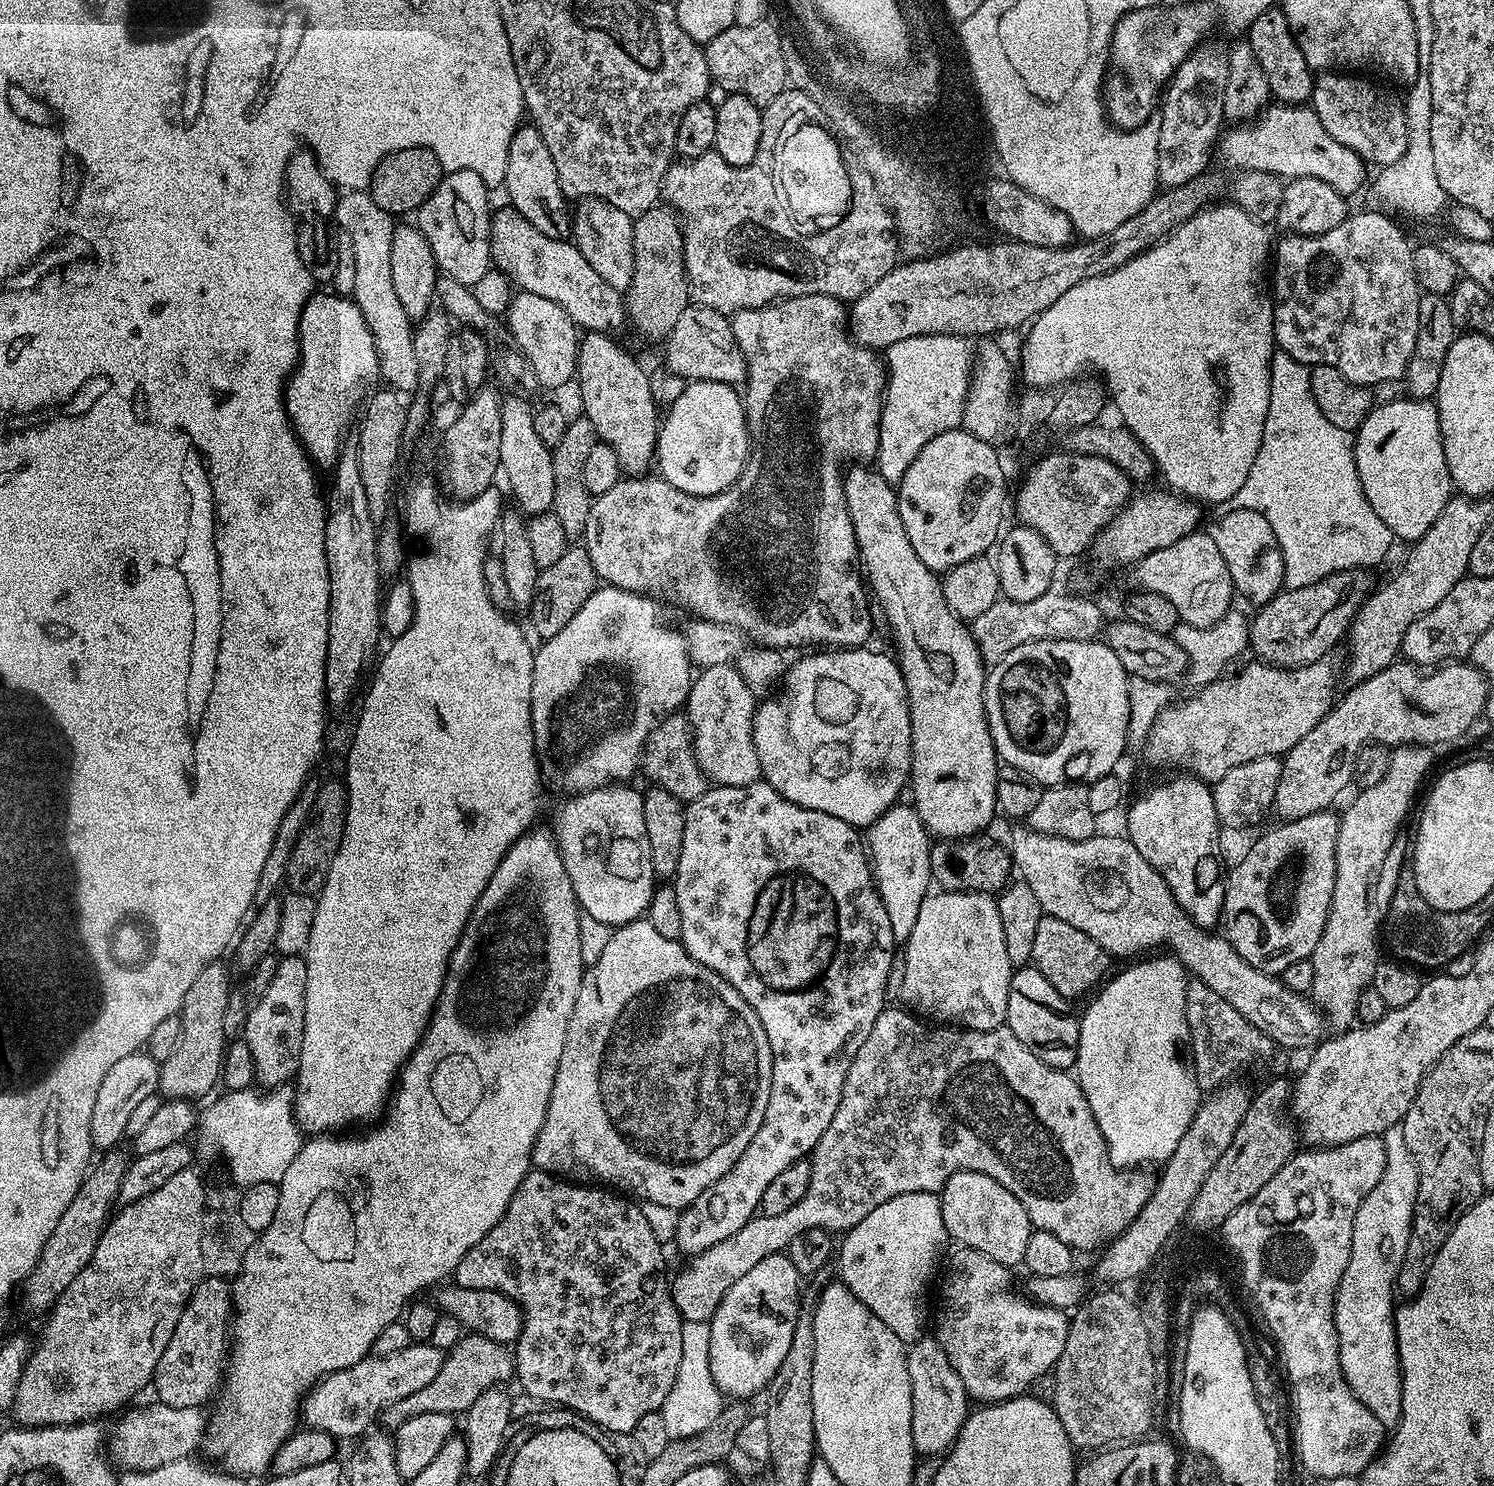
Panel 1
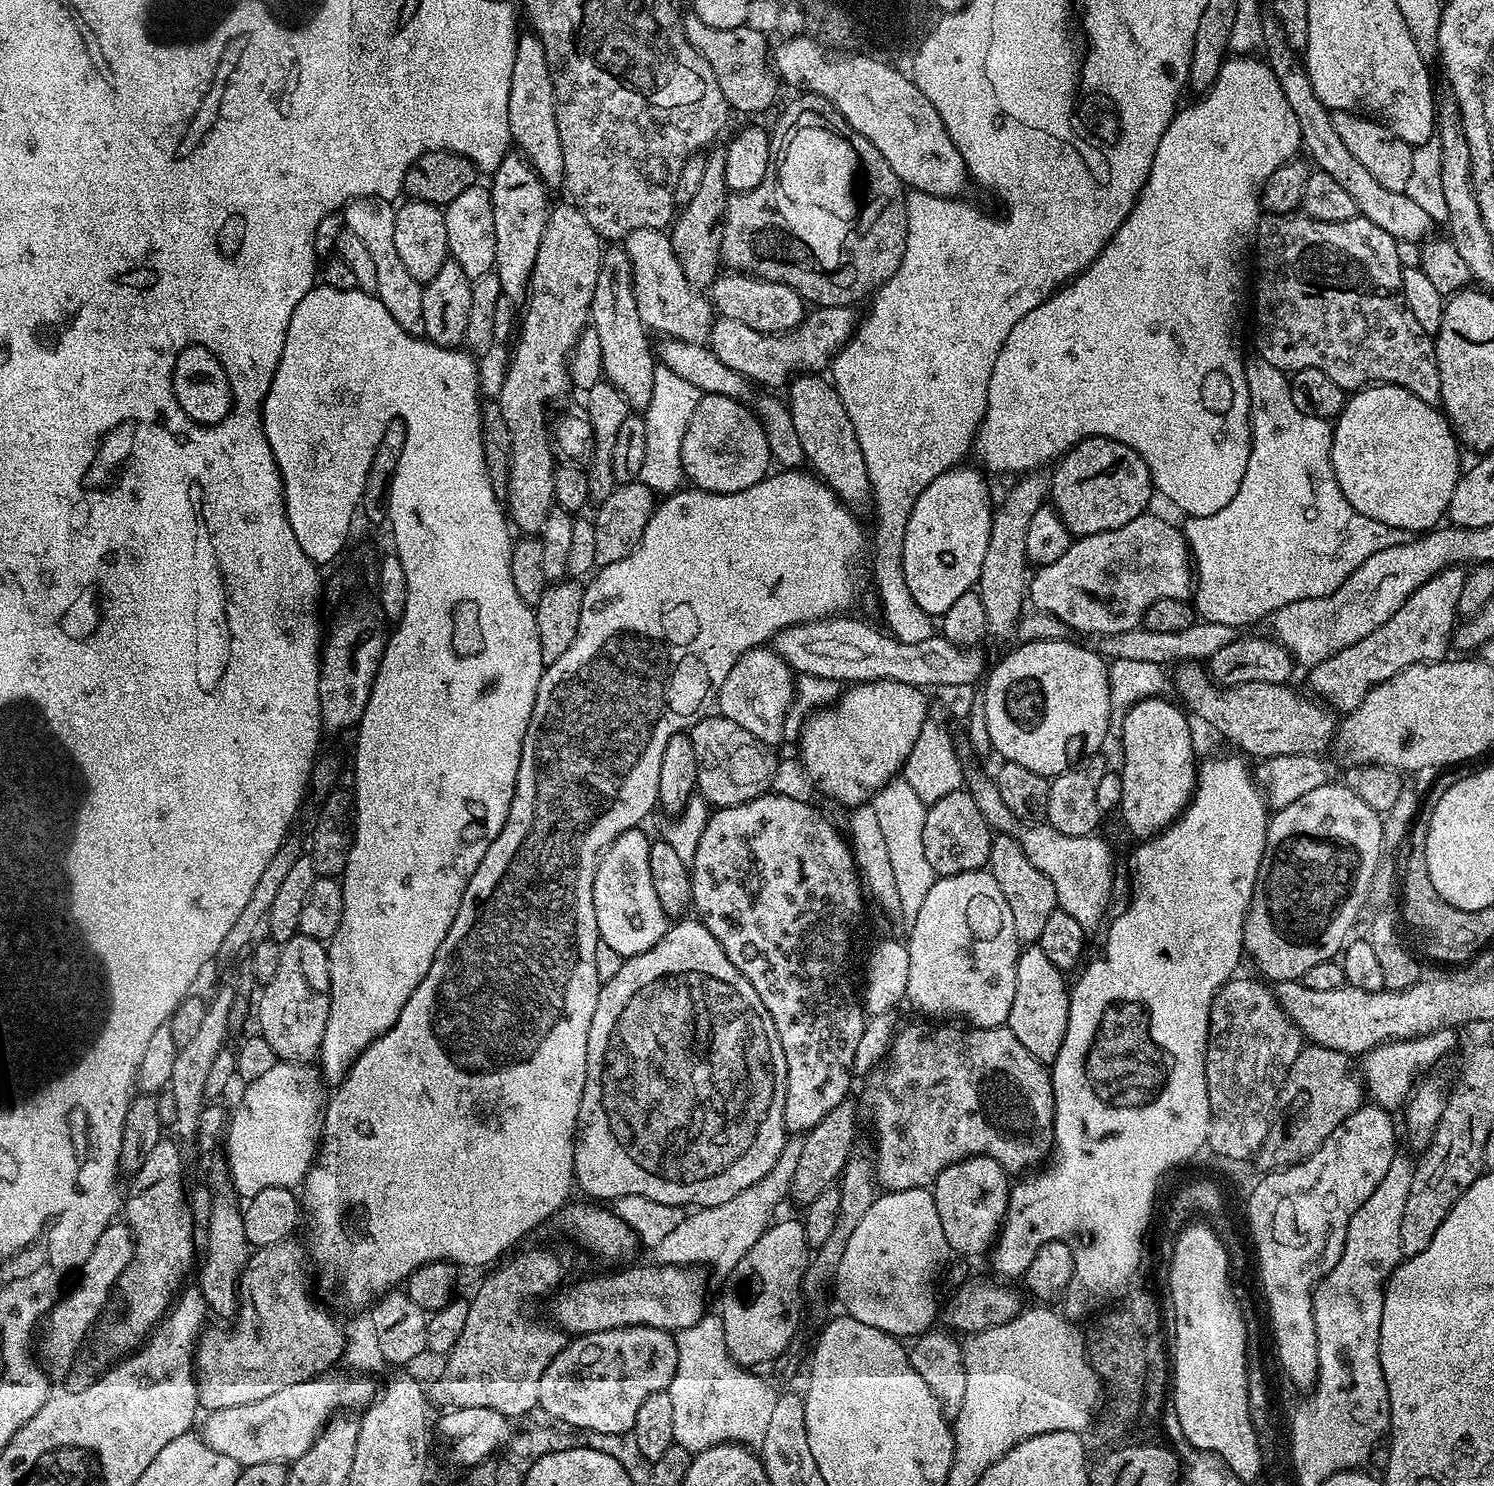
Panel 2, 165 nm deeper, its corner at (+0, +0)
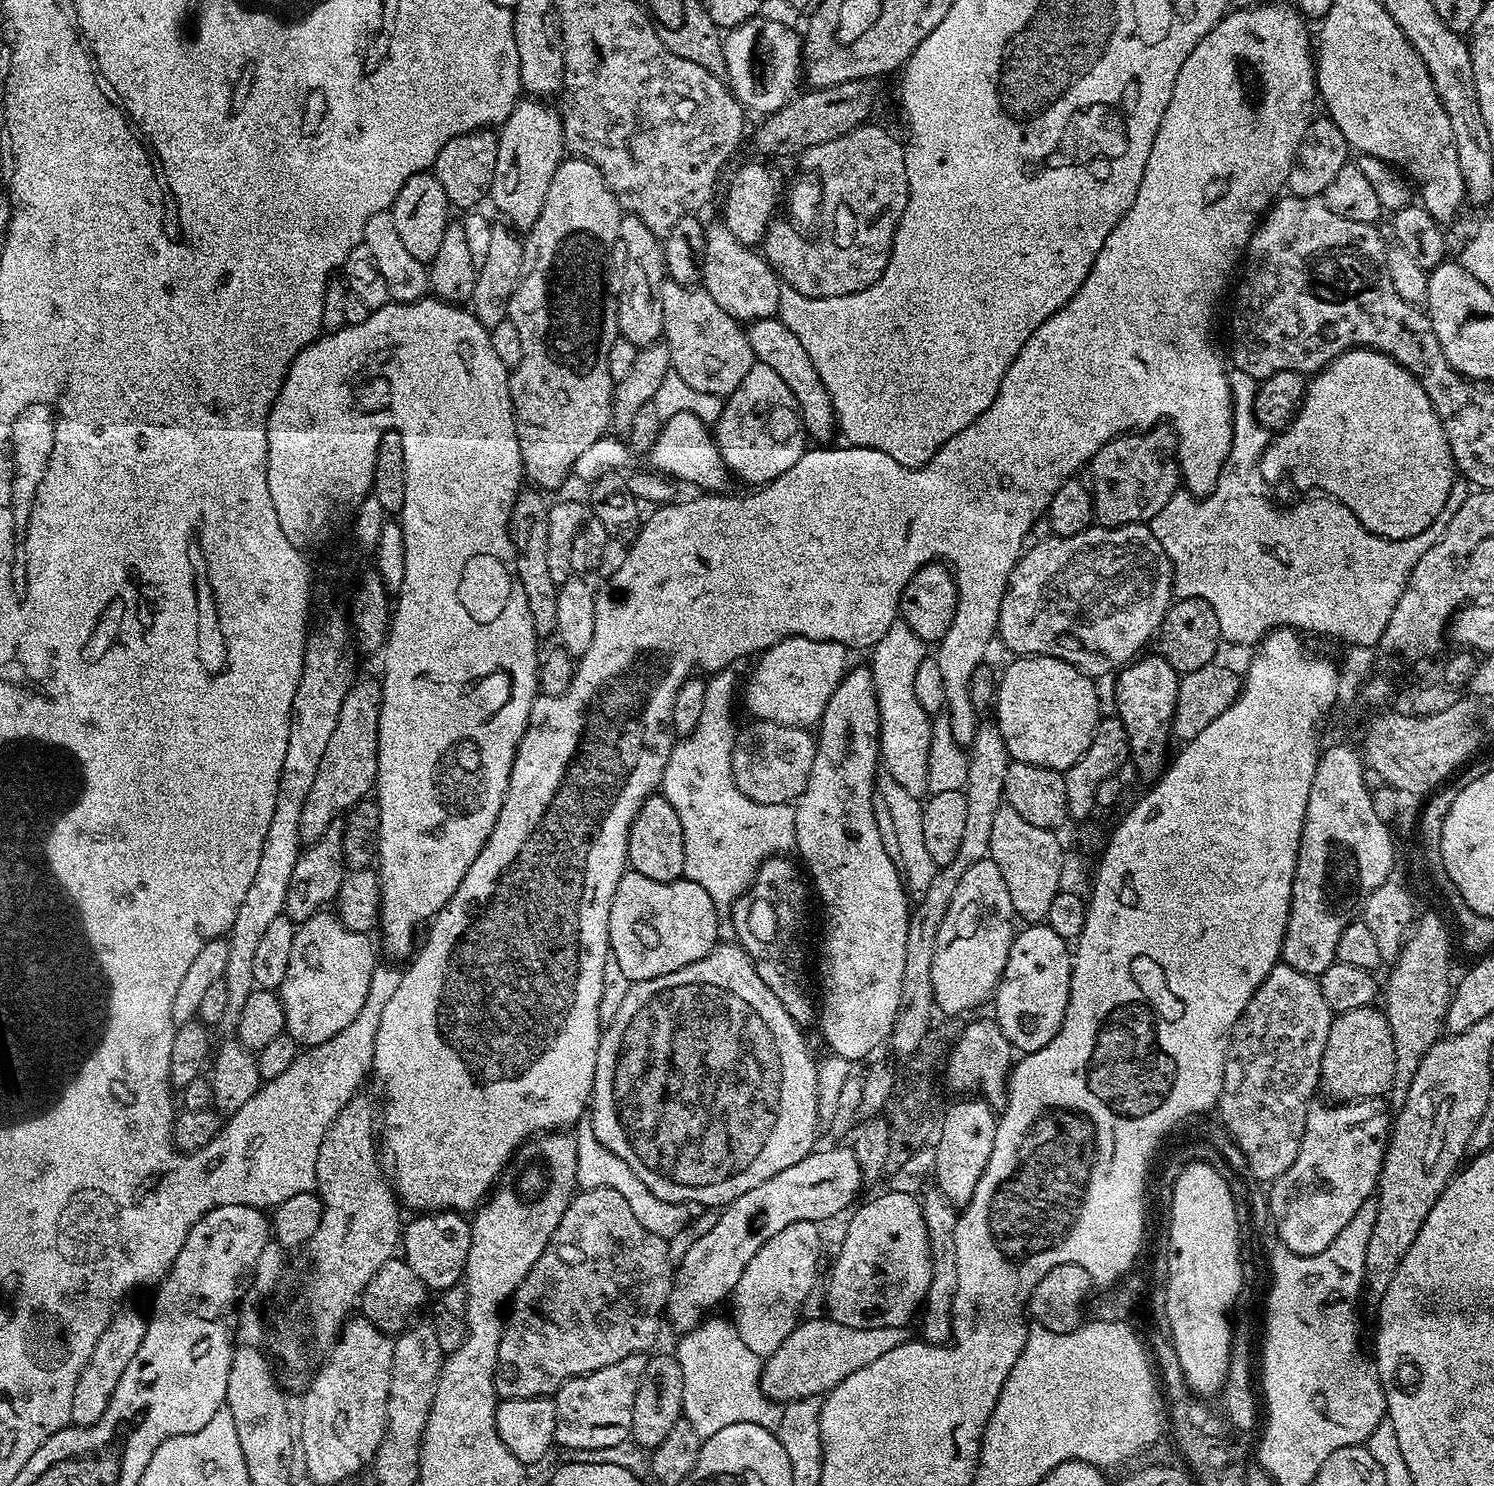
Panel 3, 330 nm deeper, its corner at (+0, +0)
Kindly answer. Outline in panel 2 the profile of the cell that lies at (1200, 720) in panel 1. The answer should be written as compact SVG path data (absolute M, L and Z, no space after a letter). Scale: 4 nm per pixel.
M1460 566L1443 568L1437 576L1418 586L1404 605L1378 626L1378 630L1354 642L1354 646L1326 658L1326 662L1314 665L1307 673L1311 691L1337 713L1347 714L1359 706L1374 686L1394 678L1394 674L1408 666L1445 659L1458 624L1458 600L1465 575L1465 569Z

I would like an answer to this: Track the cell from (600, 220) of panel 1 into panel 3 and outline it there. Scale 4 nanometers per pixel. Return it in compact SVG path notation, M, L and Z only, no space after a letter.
M665 279L660 297L664 315L662 340L670 350L672 371L676 372L687 386L701 391L703 395L727 398L731 392L738 390L742 378L746 378L746 374L750 374L753 364L757 363L757 358L752 353L752 347L748 341L748 333L742 327L741 321L726 314L726 310L722 310L722 306L718 306L718 302L714 302L714 298L710 298L710 294L700 286L679 284L673 280Z

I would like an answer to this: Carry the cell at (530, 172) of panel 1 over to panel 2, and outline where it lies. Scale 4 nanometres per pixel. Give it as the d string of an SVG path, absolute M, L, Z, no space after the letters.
M531 30L517 35L514 54L514 74L510 74L510 106L508 125L511 143L517 144L519 155L531 164L534 171L549 189L559 189L564 183L562 162L562 138L558 138L554 82L550 78L550 66L546 62L546 50Z

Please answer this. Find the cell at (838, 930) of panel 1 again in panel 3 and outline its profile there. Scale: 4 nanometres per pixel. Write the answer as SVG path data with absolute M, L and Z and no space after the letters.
M787 855L771 856L765 860L762 867L756 872L756 879L752 887L738 897L736 903L730 909L732 915L732 928L736 931L735 939L738 941L744 953L752 959L753 966L758 970L758 978L770 986L770 994L786 1006L786 1014L794 1018L794 1022L801 1026L815 1021L818 1016L818 1008L814 1003L814 996L808 993L808 896L810 900L810 888L806 883L805 873L801 865L795 859L787 860Z

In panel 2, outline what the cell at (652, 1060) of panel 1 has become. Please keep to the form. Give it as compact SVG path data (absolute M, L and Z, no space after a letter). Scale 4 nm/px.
M680 918L669 927L667 934L650 950L637 956L629 956L614 978L603 981L598 994L598 1006L594 1006L594 1018L590 1018L590 1034L586 1038L586 1086L582 1090L576 1145L574 1146L575 1187L585 1192L585 1197L596 1202L614 1202L623 1196L650 1198L650 1202L662 1202L670 1206L695 1206L697 1209L718 1206L729 1202L736 1194L765 1178L782 1153L789 1139L784 1124L786 1110L786 1054L782 1054L782 1042L778 1042L778 1030L774 1030L772 1015L762 1006L758 990L740 973L738 966L726 958L726 950L718 946L718 938L706 930L696 918Z

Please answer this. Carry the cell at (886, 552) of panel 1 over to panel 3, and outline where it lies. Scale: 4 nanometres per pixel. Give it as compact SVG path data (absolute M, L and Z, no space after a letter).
M779 318L770 320L754 320L747 325L748 341L752 347L752 353L755 354L757 361L770 370L774 370L790 386L790 394L800 407L800 423L803 431L808 431L813 436L813 441L828 442L833 435L838 432L836 422L836 411L830 398L830 390L826 390L826 382L818 378L818 370L814 370L814 362L810 362L810 354L806 354L802 342L798 342L798 337L790 331L790 326L783 324Z

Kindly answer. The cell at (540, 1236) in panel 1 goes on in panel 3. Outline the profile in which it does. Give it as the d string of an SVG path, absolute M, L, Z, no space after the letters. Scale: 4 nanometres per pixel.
M645 1353L630 1354L614 1366L602 1366L602 1370L587 1372L584 1376L570 1378L556 1391L556 1439L555 1443L576 1452L600 1452L603 1448L616 1448L629 1439L631 1419L634 1413L634 1394L638 1394L638 1382L646 1374Z

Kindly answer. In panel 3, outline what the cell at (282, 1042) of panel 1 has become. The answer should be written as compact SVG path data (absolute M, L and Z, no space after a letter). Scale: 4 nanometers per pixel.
M328 910L315 912L305 924L297 927L294 946L290 946L290 964L286 966L286 976L282 978L278 989L284 1011L284 1031L297 1045L311 1046L326 1042L334 1038L334 1034L346 1030L346 1026L358 1018L358 1010L362 1010L366 994L370 994L370 978L378 966L377 949L374 944L372 949L368 939L365 933L342 926L340 919Z

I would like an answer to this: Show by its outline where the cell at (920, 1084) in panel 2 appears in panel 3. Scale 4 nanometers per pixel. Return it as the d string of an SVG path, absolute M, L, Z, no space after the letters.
M988 1018L988 1020L976 1020L973 1024L970 1022L964 1024L964 1032L959 1036L956 1040L956 1044L953 1046L952 1051L949 1052L948 1058L946 1061L946 1067L943 1069L942 1076L946 1081L948 1079L948 1084L953 1088L954 1091L960 1092L956 1094L976 1094L979 1093L983 1099L987 1100L989 1104L996 1106L1001 1103L1005 1099L1007 1090L1008 1090L1008 1077L1014 1067L1014 1049L1012 1043L1006 1038L1006 1034L1002 1034L1002 1030L996 1025L995 1019Z

